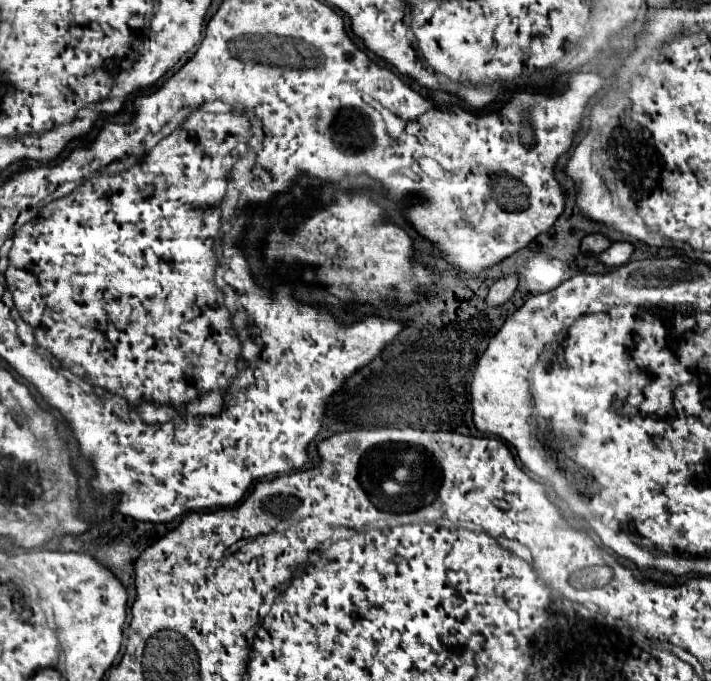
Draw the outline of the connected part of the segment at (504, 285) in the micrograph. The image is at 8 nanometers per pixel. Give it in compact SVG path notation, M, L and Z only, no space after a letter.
M507 276L507 278L501 278L501 280L497 280L491 288L489 288L489 294L487 294L487 304L489 304L489 308L493 308L493 306L501 306L501 304L505 304L511 296L513 296L513 292L515 292L515 288L517 288L517 276Z

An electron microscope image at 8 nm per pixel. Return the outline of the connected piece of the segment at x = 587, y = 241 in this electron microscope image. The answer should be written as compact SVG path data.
M599 232L585 236L583 242L581 242L581 250L583 252L593 252L593 254L601 254L609 246L611 246L611 240L607 236L599 234Z

